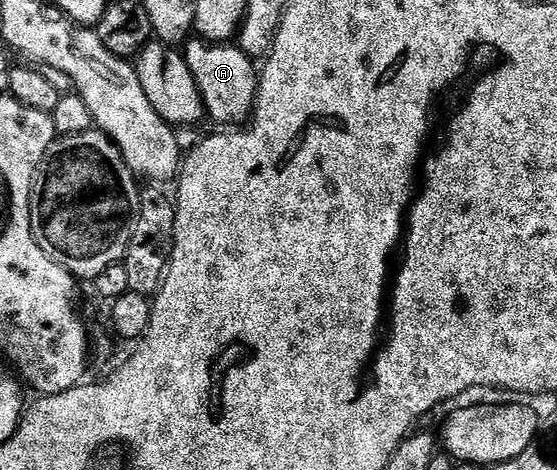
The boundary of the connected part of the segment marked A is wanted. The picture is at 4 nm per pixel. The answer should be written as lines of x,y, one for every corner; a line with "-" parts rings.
200,36
190,37
184,43
183,53
187,68
191,70
191,76
195,78
195,84
199,86
199,92
203,96
206,115
210,119
213,117
217,122
233,122
229,124
244,123
252,115
253,101
257,99
259,70
255,65
254,59
243,53
240,45
228,42
207,42

